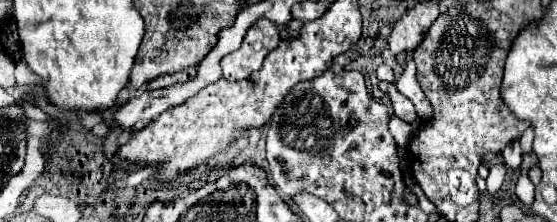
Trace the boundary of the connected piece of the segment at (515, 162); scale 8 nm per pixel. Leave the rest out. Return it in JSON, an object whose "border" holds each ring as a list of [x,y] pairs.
{"border":[[[515,140],[507,150],[503,150],[503,164],[509,168],[517,168],[521,164],[521,146],[519,140]]]}

